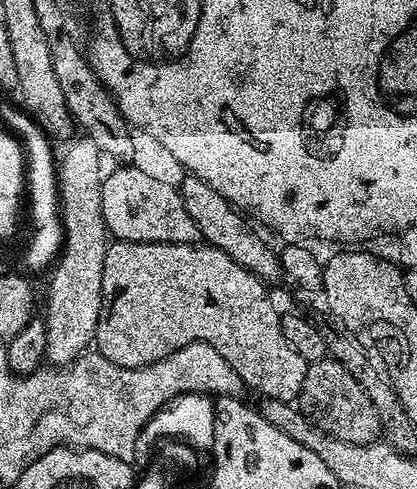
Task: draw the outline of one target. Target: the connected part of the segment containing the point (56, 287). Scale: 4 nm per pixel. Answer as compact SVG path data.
M76 137L67 144L64 156L58 159L58 200L60 217L64 226L64 243L51 268L52 280L48 283L48 296L44 299L42 318L46 325L46 359L52 365L67 365L93 346L102 309L102 269L110 236L102 217L102 156L98 145L87 137Z

